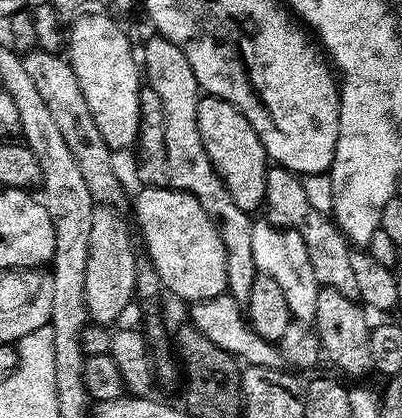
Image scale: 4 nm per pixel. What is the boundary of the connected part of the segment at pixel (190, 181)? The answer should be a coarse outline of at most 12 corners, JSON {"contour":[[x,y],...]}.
{"contour":[[154,33],[140,47],[164,105],[170,183],[218,226],[226,290],[245,305],[260,274],[251,212],[218,180],[196,125],[188,57]]}

